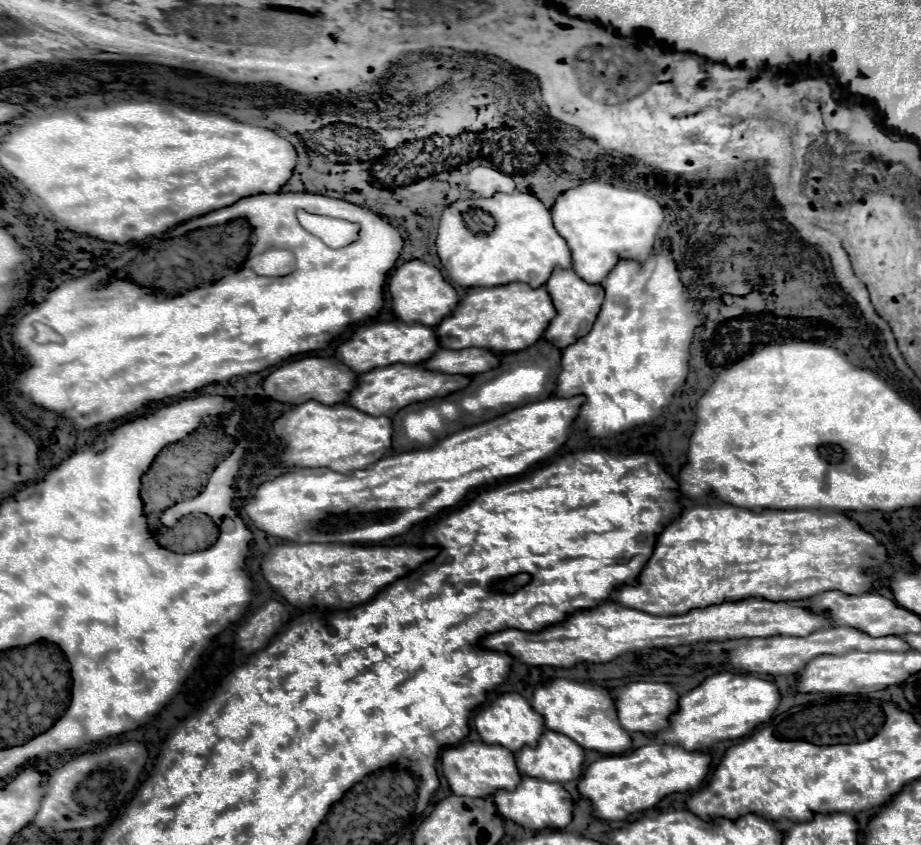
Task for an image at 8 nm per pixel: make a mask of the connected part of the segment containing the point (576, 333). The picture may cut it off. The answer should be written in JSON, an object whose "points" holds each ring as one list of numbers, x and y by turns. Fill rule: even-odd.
{"points":[[558,267,552,273,552,277,548,279,546,289,548,289,548,293,550,293,552,301,554,301,554,307,558,311,558,315,550,321,544,337,550,343,554,343,556,347,566,349,568,345,572,345,580,337,580,331,582,331,582,335,586,335,592,329,592,325,594,325,594,321,596,321,596,317,600,313,602,301,604,301,604,287,586,283,584,279,580,279,576,275,574,269,560,269],[580,325,582,325,582,329,580,329]]}

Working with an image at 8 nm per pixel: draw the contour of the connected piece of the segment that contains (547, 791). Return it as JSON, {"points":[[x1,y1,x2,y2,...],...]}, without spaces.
{"points":[[524,777,514,791,498,791,494,801,502,817,530,829,564,829,572,821,574,811,574,801,562,783,548,783,534,777]]}

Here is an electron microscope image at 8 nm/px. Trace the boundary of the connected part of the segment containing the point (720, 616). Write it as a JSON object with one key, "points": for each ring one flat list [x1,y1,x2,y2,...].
{"points":[[748,597,740,601,724,601,702,609,692,609,684,615,658,617,644,611,624,607,618,601,606,601,590,611,578,611,564,623,550,625,538,633,524,633,518,629,504,629,484,637,484,647,500,653,510,653,528,665,572,667,580,661,606,663,618,655,644,649,670,649,678,645,696,645,710,641,728,641,744,637,772,637,772,635,810,635,828,625,824,615,812,615,808,607,788,601,768,601]]}

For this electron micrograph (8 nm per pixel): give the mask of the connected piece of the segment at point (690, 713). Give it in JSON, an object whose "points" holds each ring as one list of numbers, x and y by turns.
{"points":[[722,671,712,677,706,677,696,689,680,697,678,711,670,717,666,731,656,733,656,741,682,745,688,751,706,749,714,741,740,739,748,735,756,725,768,721,780,703,778,687,762,677,750,673,730,673]]}

